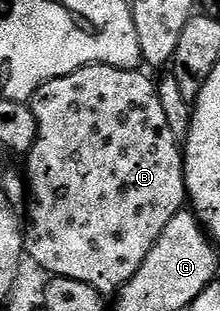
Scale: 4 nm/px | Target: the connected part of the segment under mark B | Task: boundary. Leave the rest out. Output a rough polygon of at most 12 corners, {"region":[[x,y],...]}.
{"region":[[156,82],[31,96],[23,247],[118,294],[189,201]]}

